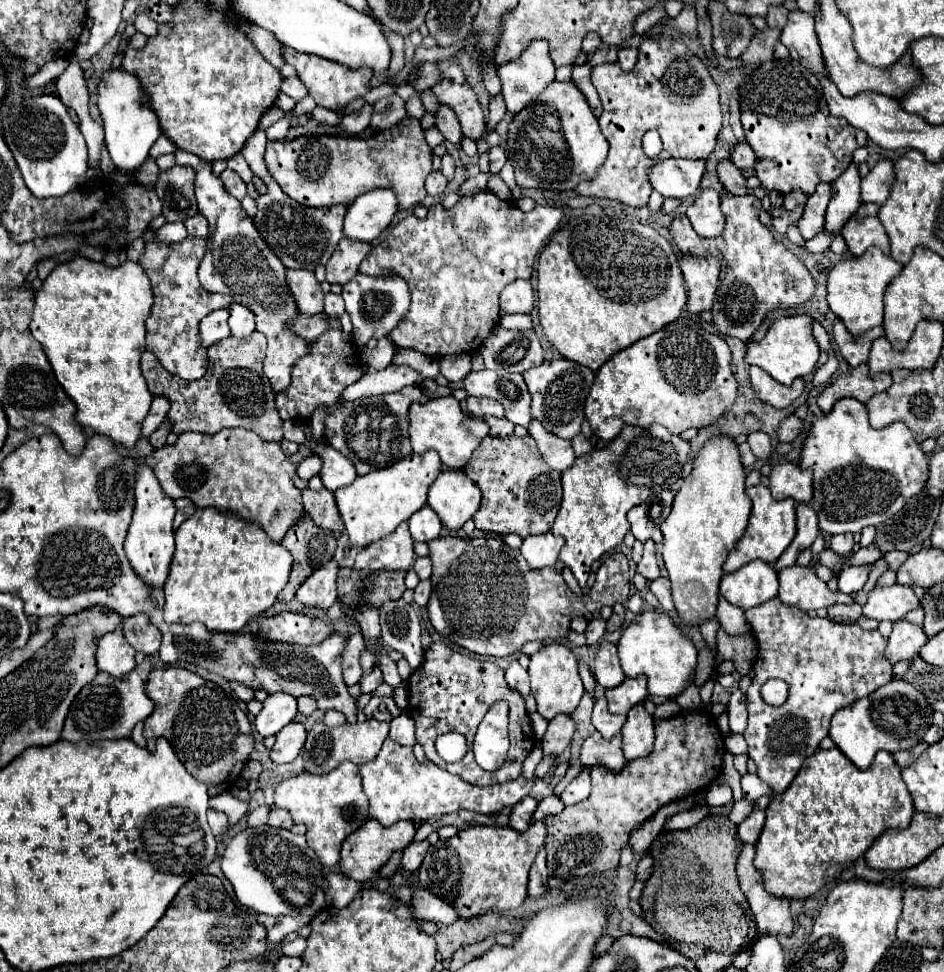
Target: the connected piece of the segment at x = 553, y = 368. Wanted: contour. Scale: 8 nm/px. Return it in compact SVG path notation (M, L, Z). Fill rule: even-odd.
M553 359L553 361L543 361L539 367L525 371L523 377L531 393L533 419L539 419L547 431L563 439L573 439L581 429L581 421L585 419L583 417L585 397L595 379L595 373L579 363L567 359Z

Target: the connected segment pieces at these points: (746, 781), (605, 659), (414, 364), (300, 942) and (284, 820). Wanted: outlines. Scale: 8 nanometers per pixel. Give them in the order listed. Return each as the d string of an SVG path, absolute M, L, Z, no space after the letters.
M745 773L745 775L741 777L741 787L743 787L745 799L751 799L751 801L759 799L761 795L771 795L771 793L773 793L773 791L769 789L769 785L765 785L755 773Z
M603 641L599 645L599 651L593 661L593 675L597 685L601 685L603 689L613 689L625 681L625 673L617 657L617 647L613 643Z
M397 349L395 357L393 357L393 363L395 365L405 365L405 367L411 367L413 371L419 371L423 381L427 379L437 379L439 375L439 367L437 367L437 361L423 355L423 353L417 353L417 351L411 351L411 349Z
M297 937L291 943L281 945L281 953L283 955L301 955L305 951L305 947L307 947L307 939L305 937Z
M271 807L271 815L269 815L269 825L271 827L281 827L281 829L289 829L293 826L293 819L285 809L279 807Z

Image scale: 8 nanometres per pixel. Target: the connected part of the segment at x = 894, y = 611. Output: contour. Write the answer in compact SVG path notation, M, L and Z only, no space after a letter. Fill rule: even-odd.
M891 585L891 587L875 587L869 593L869 601L863 605L863 613L877 621L895 623L917 607L919 599L911 587Z

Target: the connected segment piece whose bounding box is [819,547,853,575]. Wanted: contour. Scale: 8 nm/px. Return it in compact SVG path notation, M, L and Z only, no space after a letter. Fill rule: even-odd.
M825 547L825 549L819 553L821 565L827 567L827 569L831 569L835 575L839 575L839 573L845 569L845 565L849 565L851 557L853 557L853 551L847 553L847 555L837 555L837 553L833 553L829 547Z

